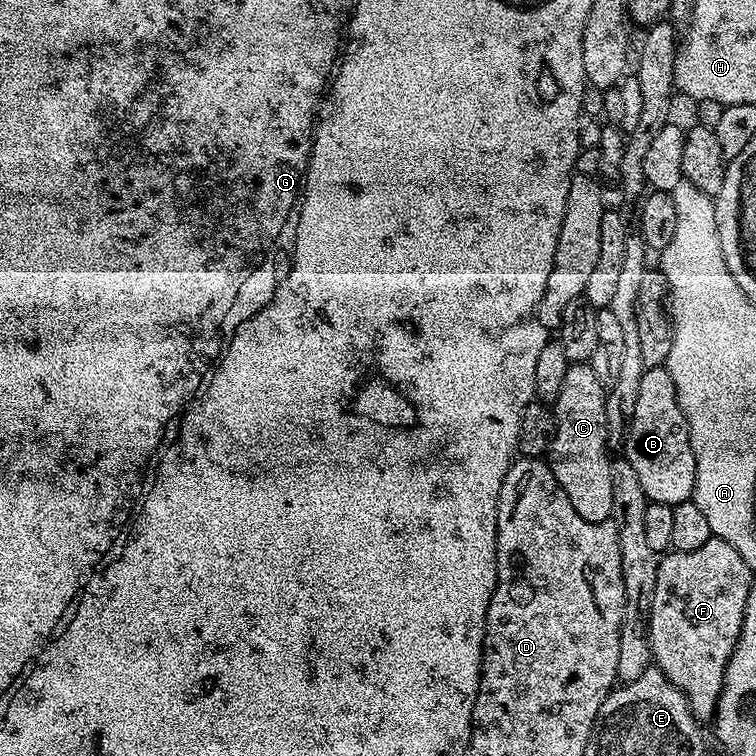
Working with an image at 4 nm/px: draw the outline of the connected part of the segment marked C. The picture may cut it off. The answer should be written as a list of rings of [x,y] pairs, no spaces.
[[[569,363],[562,390],[558,390],[558,398],[554,402],[556,433],[548,447],[546,463],[554,478],[558,478],[558,486],[566,490],[570,506],[574,506],[586,522],[613,519],[613,457],[608,447],[607,405],[606,386],[598,382],[598,374],[594,374],[591,363]]]

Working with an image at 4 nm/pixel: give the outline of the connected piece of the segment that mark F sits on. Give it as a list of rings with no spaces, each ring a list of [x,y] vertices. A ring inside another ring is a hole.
[[[711,539],[706,546],[689,552],[669,551],[658,566],[658,586],[654,586],[654,602],[648,619],[648,641],[655,667],[688,699],[688,708],[697,721],[711,717],[724,685],[724,671],[742,630],[746,598],[754,583],[754,572],[742,562],[738,550],[730,542]]]

